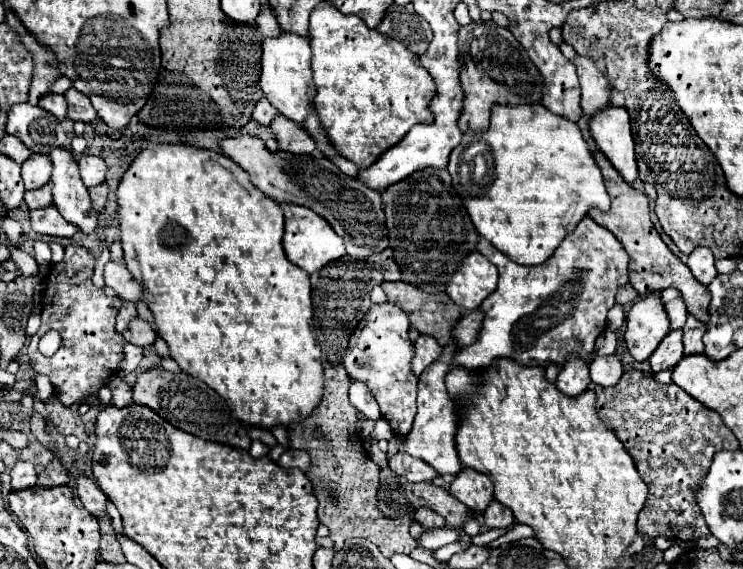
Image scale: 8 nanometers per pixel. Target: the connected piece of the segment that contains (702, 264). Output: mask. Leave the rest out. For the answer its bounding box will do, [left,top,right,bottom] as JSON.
[687,247,717,285]

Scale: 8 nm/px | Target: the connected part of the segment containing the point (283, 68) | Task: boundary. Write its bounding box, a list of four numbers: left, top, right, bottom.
[261,31,359,177]

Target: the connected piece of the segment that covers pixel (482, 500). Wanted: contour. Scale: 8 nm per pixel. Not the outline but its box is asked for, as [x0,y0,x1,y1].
[449,467,493,513]

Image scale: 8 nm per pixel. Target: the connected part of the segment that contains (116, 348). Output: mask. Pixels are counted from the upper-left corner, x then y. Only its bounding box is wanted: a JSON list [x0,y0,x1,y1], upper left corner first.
[29,245,127,407]

